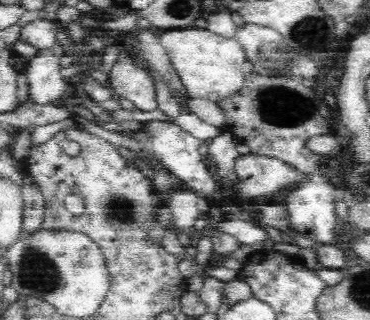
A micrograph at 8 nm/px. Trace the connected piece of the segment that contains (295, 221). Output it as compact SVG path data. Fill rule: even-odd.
M329 177L301 181L284 199L290 213L289 227L308 234L317 245L334 243L335 189Z

